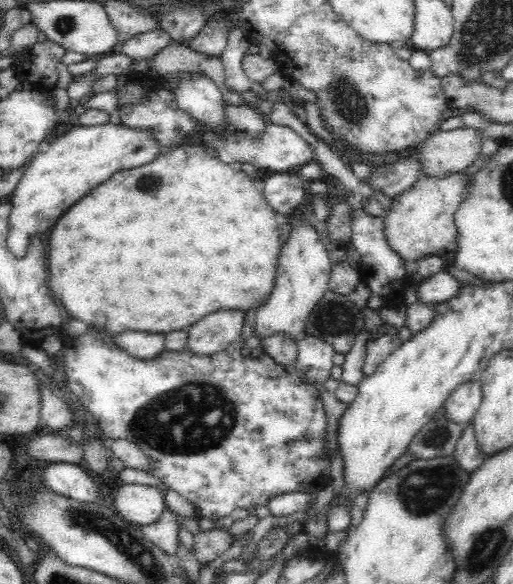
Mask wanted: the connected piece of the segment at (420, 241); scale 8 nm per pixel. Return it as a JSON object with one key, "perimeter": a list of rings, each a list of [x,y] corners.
{"perimeter":[[[465,172],[442,177],[422,176],[408,191],[395,195],[390,211],[384,213],[386,240],[392,250],[398,252],[404,261],[437,255],[447,259],[448,264],[454,264],[459,234],[453,217],[460,203],[468,196],[470,179],[472,176]]]}

